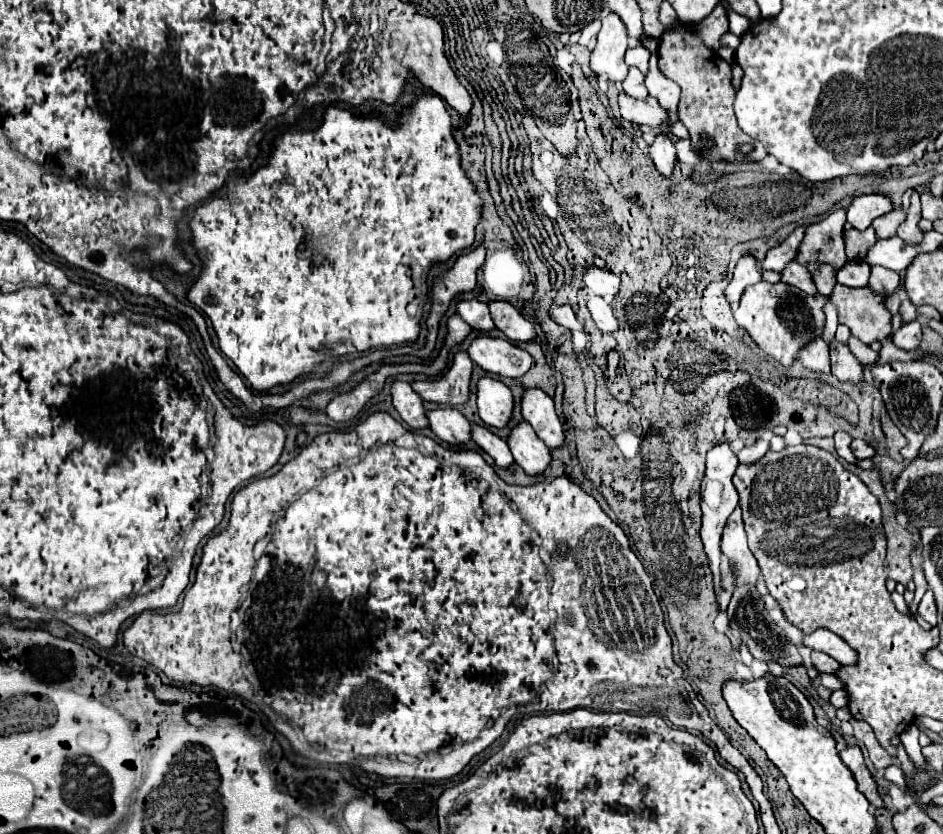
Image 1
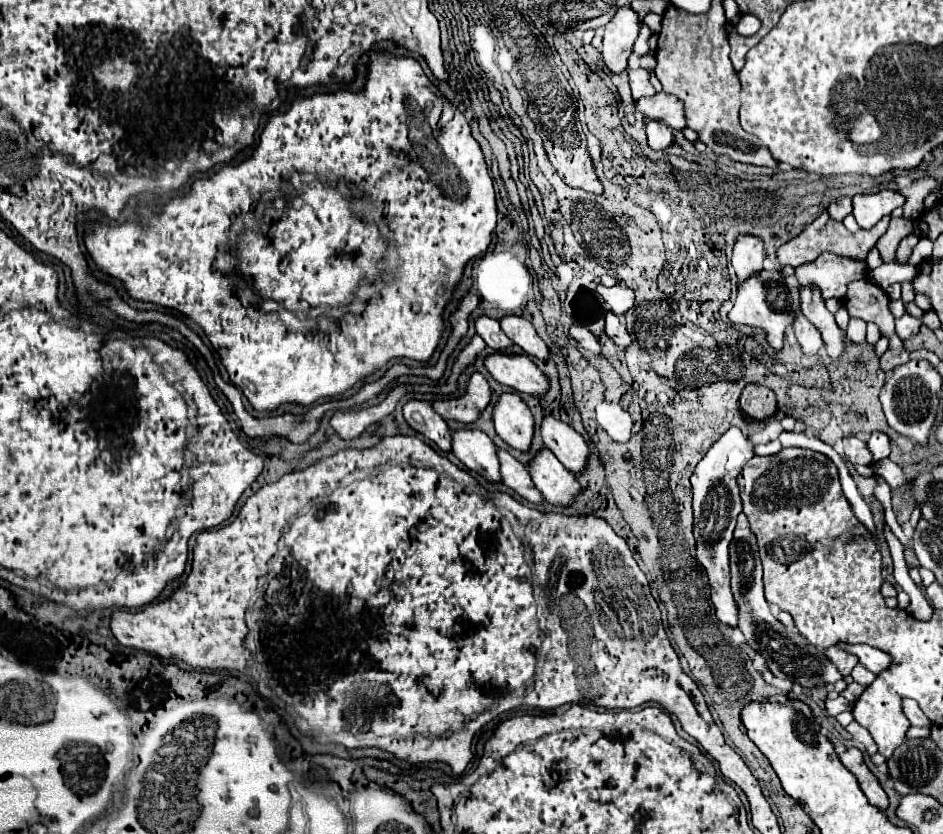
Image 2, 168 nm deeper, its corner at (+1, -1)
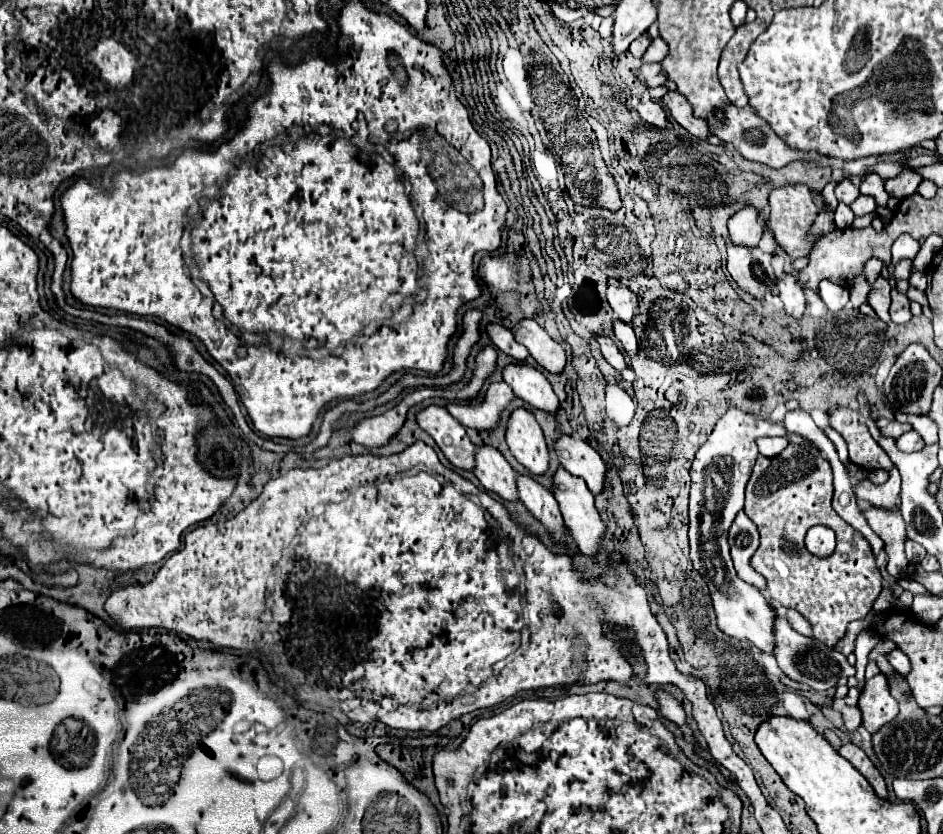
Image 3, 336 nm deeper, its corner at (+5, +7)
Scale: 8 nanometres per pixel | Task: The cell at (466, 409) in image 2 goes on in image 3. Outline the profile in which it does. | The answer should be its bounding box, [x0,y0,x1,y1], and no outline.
[446,382,514,430]

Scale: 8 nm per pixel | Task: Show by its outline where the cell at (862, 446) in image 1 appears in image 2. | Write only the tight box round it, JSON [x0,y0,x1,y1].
[868,432,890,460]

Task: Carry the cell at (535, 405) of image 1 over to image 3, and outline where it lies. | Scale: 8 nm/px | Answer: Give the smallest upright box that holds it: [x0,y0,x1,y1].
[554,434,606,494]

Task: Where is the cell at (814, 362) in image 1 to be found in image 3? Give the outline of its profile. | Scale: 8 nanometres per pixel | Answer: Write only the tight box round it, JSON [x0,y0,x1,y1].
[776,274,806,320]

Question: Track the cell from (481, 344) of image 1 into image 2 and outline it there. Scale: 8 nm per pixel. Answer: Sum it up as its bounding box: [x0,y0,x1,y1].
[486,354,550,396]

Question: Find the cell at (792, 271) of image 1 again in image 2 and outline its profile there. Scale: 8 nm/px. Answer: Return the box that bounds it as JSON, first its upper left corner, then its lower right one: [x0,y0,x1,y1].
[800,288,844,358]

